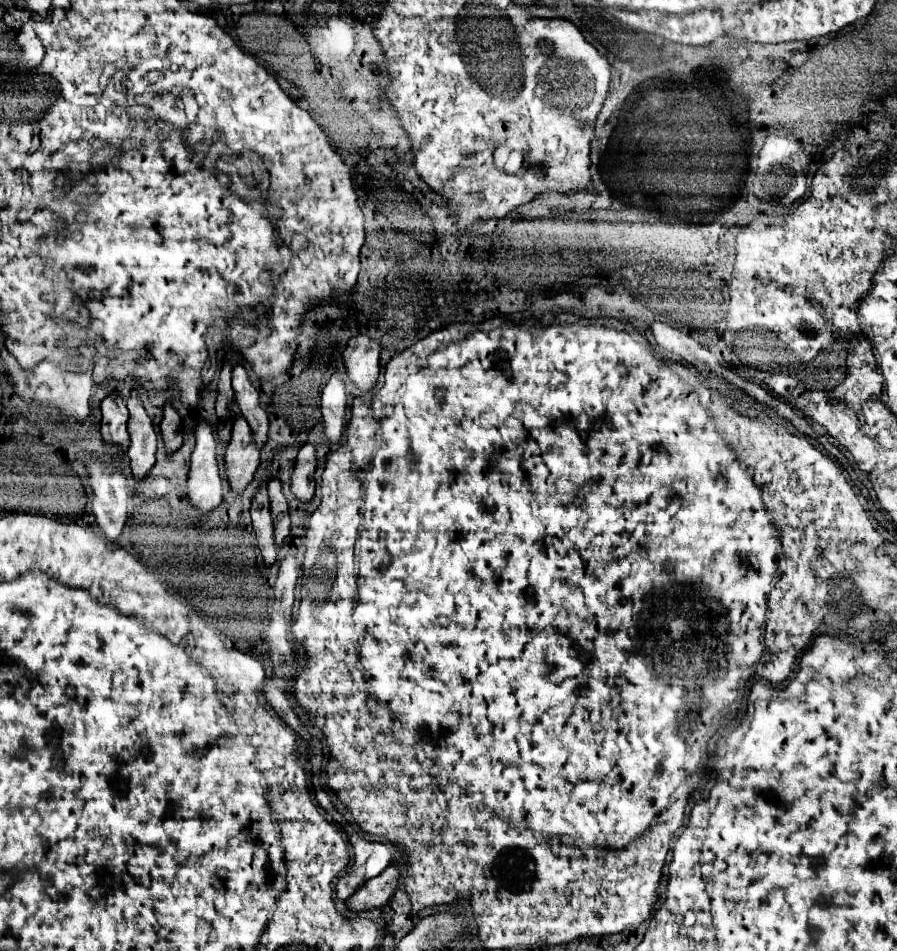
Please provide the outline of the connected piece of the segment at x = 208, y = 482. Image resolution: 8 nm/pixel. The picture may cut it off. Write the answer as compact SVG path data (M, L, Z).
M200 420L196 430L196 448L190 456L188 498L202 510L218 506L222 500L222 478L216 460L216 440L206 420Z

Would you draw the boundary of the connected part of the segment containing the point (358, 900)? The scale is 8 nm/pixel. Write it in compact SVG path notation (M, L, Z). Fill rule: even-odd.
M390 864L382 874L366 880L366 884L346 900L348 908L354 912L362 912L384 906L394 896L398 888L398 880L400 880L400 866Z

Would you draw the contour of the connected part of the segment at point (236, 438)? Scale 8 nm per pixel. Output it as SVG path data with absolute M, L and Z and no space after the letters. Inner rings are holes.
M238 412L232 428L232 438L226 446L226 476L234 492L242 492L246 488L258 464L260 464L260 448L254 442L252 428Z

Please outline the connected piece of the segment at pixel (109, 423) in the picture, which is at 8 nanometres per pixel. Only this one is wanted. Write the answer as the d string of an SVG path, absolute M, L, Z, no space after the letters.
M112 390L108 394L108 398L102 400L100 412L102 412L102 422L100 422L102 440L104 442L114 442L114 444L118 444L126 450L128 442L130 442L128 432L126 432L128 408L126 408L126 400L124 400L122 392Z

